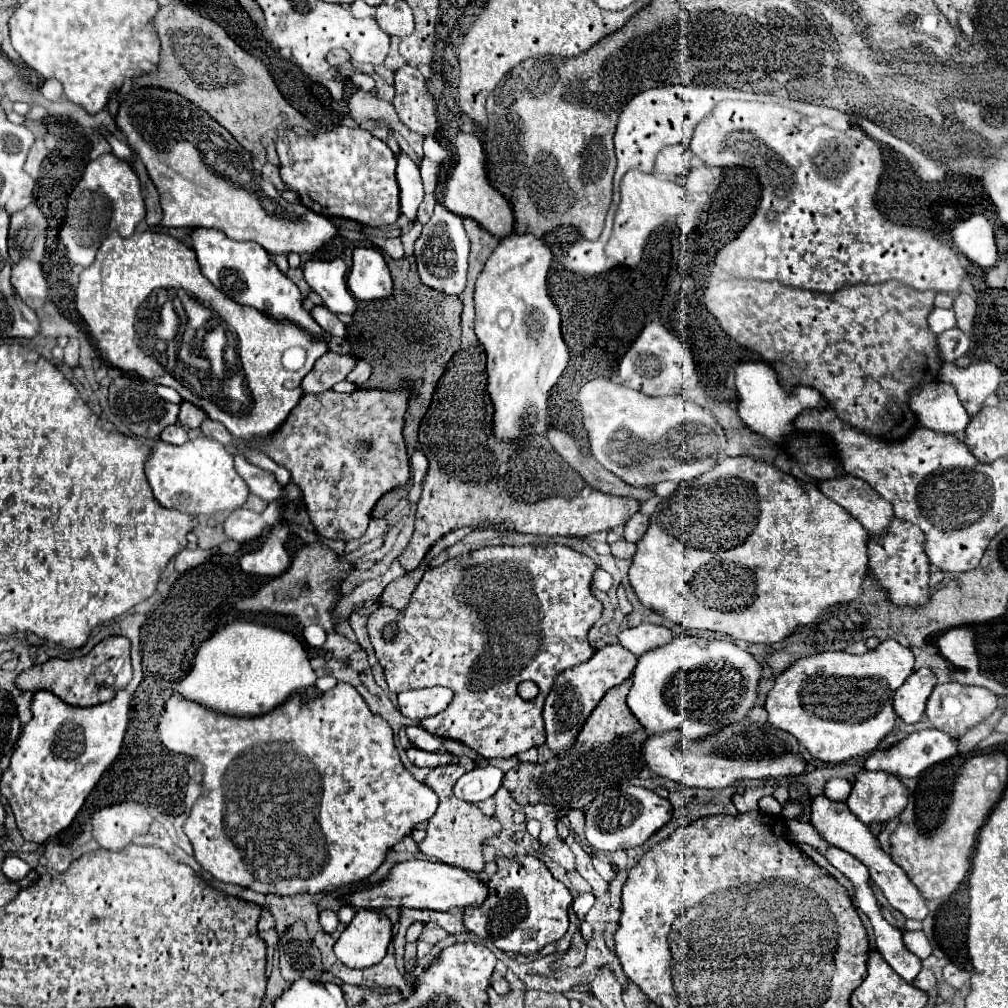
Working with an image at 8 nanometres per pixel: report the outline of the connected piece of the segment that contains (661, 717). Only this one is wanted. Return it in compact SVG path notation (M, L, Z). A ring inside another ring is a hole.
M678 635L670 643L638 657L628 707L646 733L678 729L686 739L698 739L746 717L758 701L758 681L760 665L732 639Z

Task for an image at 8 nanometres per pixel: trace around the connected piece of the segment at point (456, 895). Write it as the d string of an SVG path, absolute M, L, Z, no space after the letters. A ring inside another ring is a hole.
M410 859L394 865L390 873L376 885L356 889L352 893L344 895L346 905L352 905L356 909L362 907L410 907L410 909L432 909L432 911L452 911L452 909L464 909L464 907L476 907L486 901L488 887L476 879L470 877L464 869L450 867L444 863L432 863L424 859Z

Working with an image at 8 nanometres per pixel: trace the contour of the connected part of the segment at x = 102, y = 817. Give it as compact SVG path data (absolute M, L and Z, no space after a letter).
M126 801L104 807L92 817L92 835L108 851L124 849L134 837L146 835L152 815L146 805Z

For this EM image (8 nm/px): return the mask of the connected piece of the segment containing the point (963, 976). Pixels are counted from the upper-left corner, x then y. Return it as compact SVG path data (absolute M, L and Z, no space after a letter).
M952 961L944 967L944 971L942 971L942 975L944 975L944 981L946 983L950 983L950 985L954 985L956 989L960 989L960 987L964 987L968 981L970 981L972 972L959 968Z

